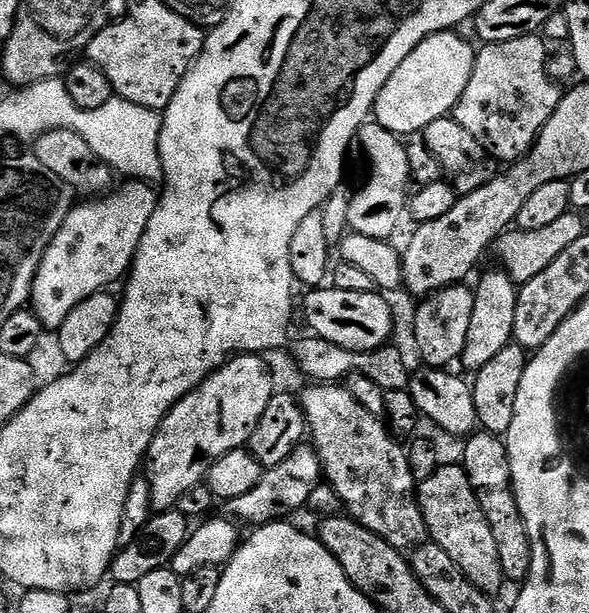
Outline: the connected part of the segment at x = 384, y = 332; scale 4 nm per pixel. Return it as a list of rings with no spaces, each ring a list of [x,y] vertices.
[[[319,287],[303,301],[303,321],[307,324],[306,332],[312,337],[318,337],[325,343],[332,344],[333,347],[339,347],[347,352],[369,353],[375,352],[386,346],[392,339],[391,337],[391,309],[387,306],[386,296],[380,295],[375,291],[366,293],[357,293],[348,289],[338,287]]]

